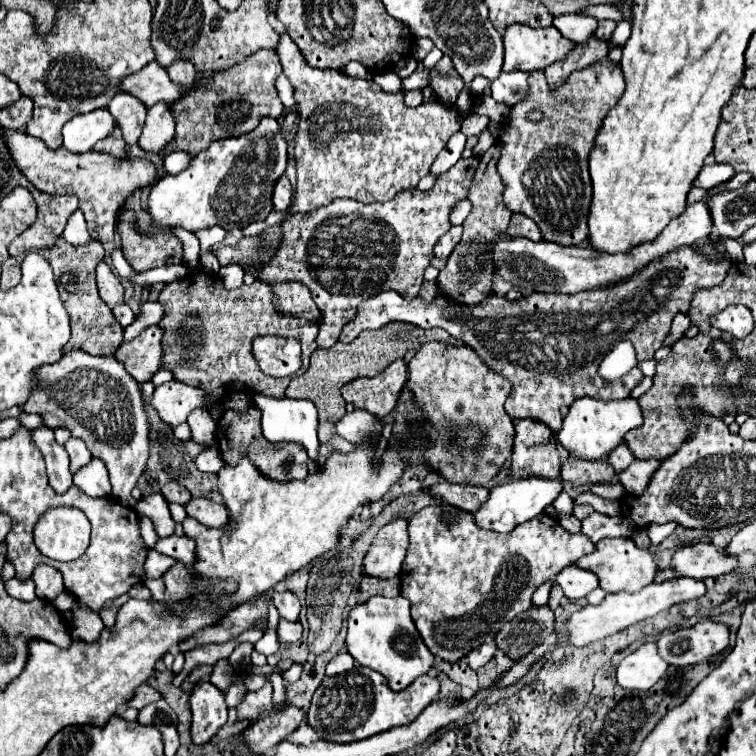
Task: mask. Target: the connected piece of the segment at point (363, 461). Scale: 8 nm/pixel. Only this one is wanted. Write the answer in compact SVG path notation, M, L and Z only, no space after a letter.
M362 443L356 447L356 451L342 455L332 453L322 471L310 473L304 481L286 481L278 483L272 479L266 479L248 457L242 457L236 467L224 465L218 471L218 487L224 497L226 507L230 509L232 523L222 529L208 529L204 525L198 525L196 519L186 517L182 521L184 535L196 539L198 545L198 561L194 563L194 569L202 575L202 579L226 579L232 577L238 583L238 591L232 595L236 603L248 601L258 597L260 593L272 589L276 583L284 581L290 573L298 571L300 567L306 567L314 557L320 557L322 553L330 551L338 545L338 533L346 527L352 511L360 509L362 505L380 499L404 473L404 463L394 449L384 449L380 453L380 463L374 467L372 459L376 455L376 445Z

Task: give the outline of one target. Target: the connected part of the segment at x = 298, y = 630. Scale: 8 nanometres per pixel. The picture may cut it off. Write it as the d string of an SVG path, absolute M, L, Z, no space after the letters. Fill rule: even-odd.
M280 619L278 623L278 641L280 643L296 643L302 635L302 625L296 621L286 621L286 619Z

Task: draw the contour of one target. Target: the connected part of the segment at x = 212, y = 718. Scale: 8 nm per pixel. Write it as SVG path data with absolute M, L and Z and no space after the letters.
M202 681L194 687L190 695L190 707L192 707L192 727L190 727L192 743L204 745L218 733L218 729L228 719L224 693L216 691L212 683Z

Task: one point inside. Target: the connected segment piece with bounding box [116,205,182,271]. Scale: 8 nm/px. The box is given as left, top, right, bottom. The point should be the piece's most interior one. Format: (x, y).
(142, 252)

